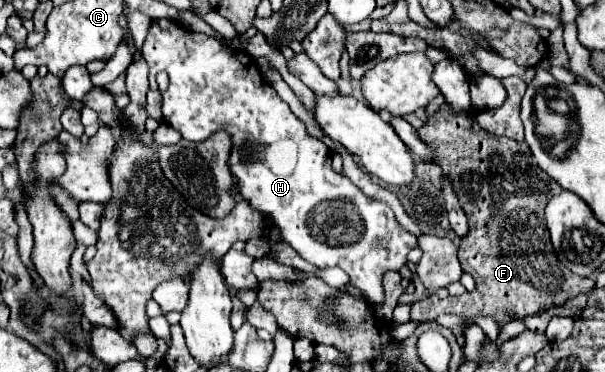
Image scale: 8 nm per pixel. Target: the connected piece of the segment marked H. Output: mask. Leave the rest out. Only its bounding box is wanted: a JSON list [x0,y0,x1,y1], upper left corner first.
[141,19,417,305]

